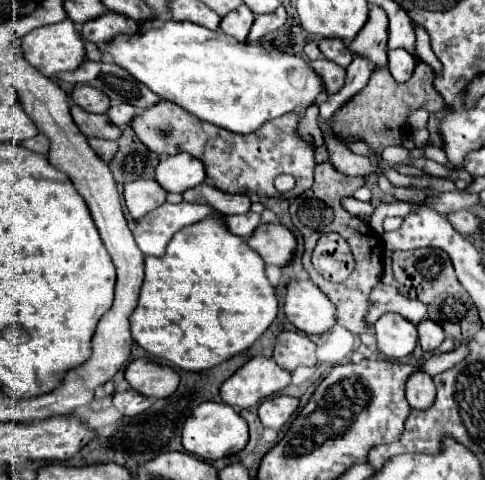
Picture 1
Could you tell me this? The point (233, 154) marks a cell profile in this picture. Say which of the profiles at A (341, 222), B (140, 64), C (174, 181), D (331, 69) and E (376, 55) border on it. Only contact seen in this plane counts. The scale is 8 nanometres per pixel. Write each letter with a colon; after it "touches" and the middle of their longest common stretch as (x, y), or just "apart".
A: touches (308, 188)
B: touches (223, 127)
C: touches (191, 156)
D: apart
E: apart

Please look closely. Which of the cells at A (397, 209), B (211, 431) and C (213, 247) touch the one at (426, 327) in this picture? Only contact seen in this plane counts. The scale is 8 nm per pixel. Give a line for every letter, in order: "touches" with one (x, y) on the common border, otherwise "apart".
A: apart
B: apart
C: apart

